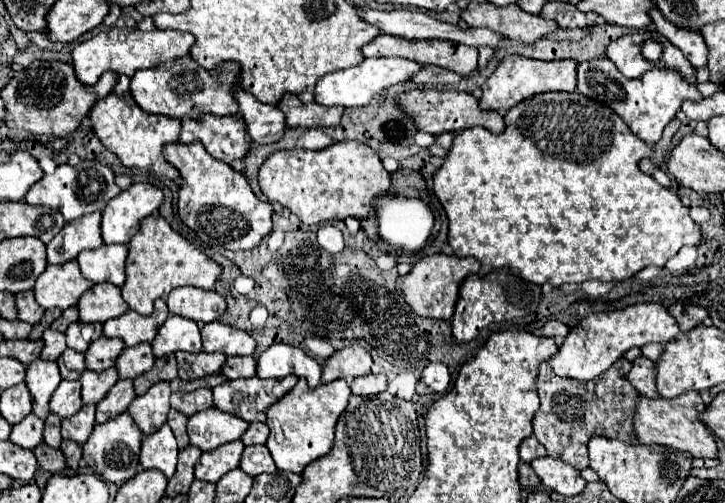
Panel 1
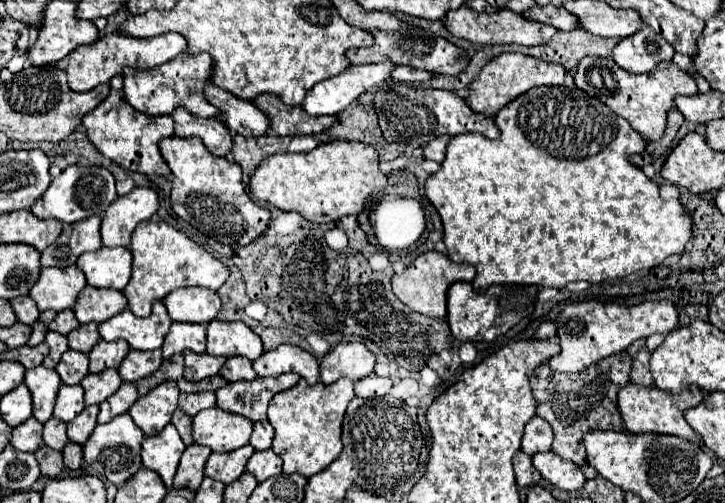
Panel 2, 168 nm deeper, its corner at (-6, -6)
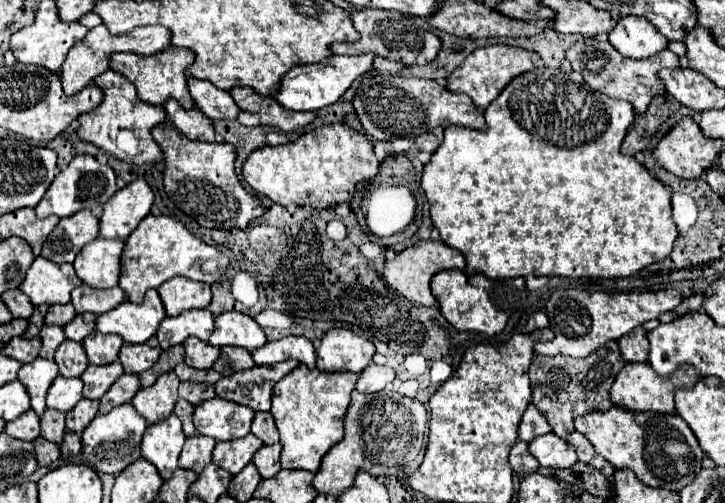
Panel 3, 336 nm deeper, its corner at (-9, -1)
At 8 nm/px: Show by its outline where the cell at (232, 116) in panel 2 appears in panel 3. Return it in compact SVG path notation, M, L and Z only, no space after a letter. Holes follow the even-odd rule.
M188 78L188 88L196 108L202 110L202 114L206 114L210 120L236 118L240 114L240 108L232 100L232 96L226 90L218 90L216 86L212 86L212 82Z

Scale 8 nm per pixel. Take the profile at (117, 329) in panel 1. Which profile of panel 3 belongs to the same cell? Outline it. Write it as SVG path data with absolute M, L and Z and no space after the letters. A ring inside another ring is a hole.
M148 290L144 302L122 302L114 310L98 316L96 328L104 334L118 334L128 344L142 344L152 338L158 324L166 318L164 306L156 290Z

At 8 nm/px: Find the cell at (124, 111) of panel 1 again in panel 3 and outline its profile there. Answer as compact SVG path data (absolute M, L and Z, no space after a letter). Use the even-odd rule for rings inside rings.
M106 70L98 78L94 78L94 84L104 92L104 98L102 98L98 108L94 108L88 114L78 116L78 122L80 122L80 126L76 130L78 138L106 150L108 154L112 154L120 160L132 162L132 164L162 162L162 150L154 142L150 128L164 122L164 118L166 118L164 108L162 106L150 106L150 104L142 102L136 96L134 86L122 74L118 74L114 70Z

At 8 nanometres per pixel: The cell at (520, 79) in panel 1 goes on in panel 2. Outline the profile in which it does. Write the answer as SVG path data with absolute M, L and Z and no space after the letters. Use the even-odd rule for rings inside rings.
M501 53L499 57L489 61L481 69L479 77L469 85L471 95L469 95L467 103L475 113L493 117L493 115L497 115L499 109L503 109L507 103L511 103L511 99L517 99L519 95L527 93L533 87L565 85L565 77L567 77L567 69L563 65L537 61L537 59L521 55L521 53Z

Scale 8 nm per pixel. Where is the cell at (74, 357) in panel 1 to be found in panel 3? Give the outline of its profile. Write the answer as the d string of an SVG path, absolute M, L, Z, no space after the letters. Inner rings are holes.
M64 340L58 346L54 360L56 360L58 368L60 368L60 376L64 376L64 378L80 376L88 366L84 346L80 342L72 342L72 340Z

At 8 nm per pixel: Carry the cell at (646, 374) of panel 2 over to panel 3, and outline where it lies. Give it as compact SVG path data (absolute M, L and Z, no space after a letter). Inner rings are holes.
M642 326L638 330L632 330L630 334L622 336L618 340L620 352L624 362L648 362L648 342L646 342L646 332Z

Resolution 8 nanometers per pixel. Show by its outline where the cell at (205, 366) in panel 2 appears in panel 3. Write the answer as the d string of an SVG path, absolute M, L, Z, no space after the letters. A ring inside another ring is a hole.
M186 338L184 340L184 348L186 348L186 356L184 356L184 362L192 368L198 368L198 370L208 370L212 368L214 360L218 358L220 350L198 340L198 338Z

